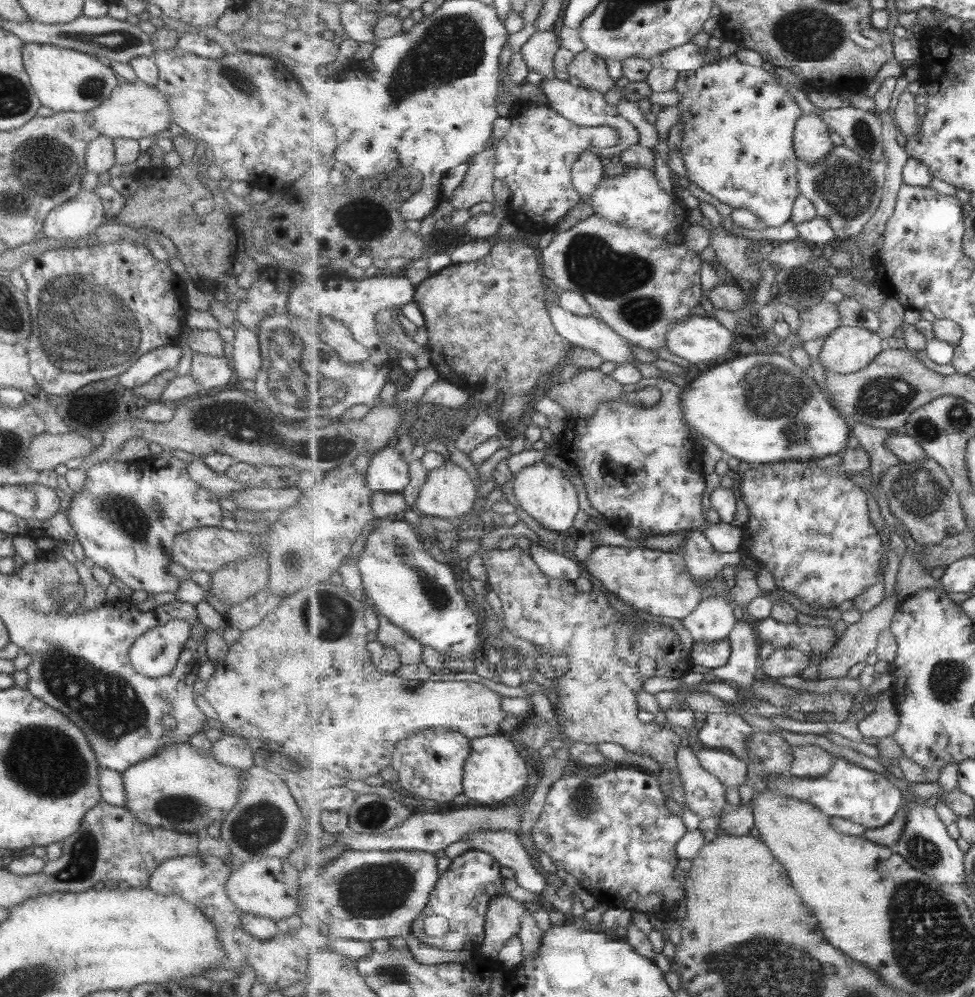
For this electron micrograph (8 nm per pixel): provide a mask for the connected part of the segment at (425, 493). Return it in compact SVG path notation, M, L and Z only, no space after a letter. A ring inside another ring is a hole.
M448 459L441 468L430 471L427 482L423 485L413 508L422 516L437 516L437 518L453 521L456 519L465 520L473 513L475 500L477 500L477 488L475 488L473 480L471 480L471 476L461 465L451 463Z

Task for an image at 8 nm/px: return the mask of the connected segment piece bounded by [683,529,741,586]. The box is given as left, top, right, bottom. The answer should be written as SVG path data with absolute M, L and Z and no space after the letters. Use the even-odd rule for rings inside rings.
M694 529L686 533L686 544L683 546L685 557L691 576L695 577L697 584L716 584L717 574L726 566L741 564L739 552L719 552L707 535L701 529Z

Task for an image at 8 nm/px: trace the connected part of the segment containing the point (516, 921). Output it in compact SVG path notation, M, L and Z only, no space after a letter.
M507 894L492 898L486 916L486 939L479 953L485 958L498 959L507 941L521 932L521 917L530 909L530 905Z

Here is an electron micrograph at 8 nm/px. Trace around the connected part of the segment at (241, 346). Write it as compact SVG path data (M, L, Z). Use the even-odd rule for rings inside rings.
M237 326L231 342L233 370L238 380L254 380L262 358L259 352L258 336L254 331Z

